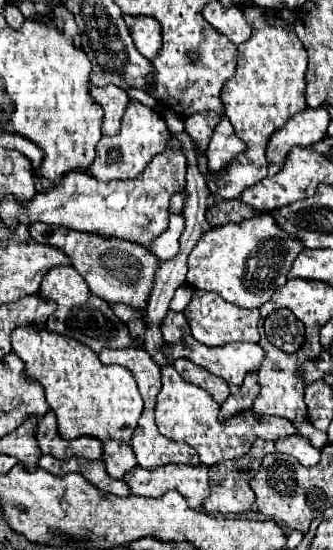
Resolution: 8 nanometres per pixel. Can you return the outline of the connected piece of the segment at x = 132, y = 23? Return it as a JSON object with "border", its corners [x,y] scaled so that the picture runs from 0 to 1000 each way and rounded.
{"border":[[[375,29],[375,44],[393,58],[393,69],[411,84],[411,91],[459,109],[483,87],[483,51],[459,33],[441,29]]]}

